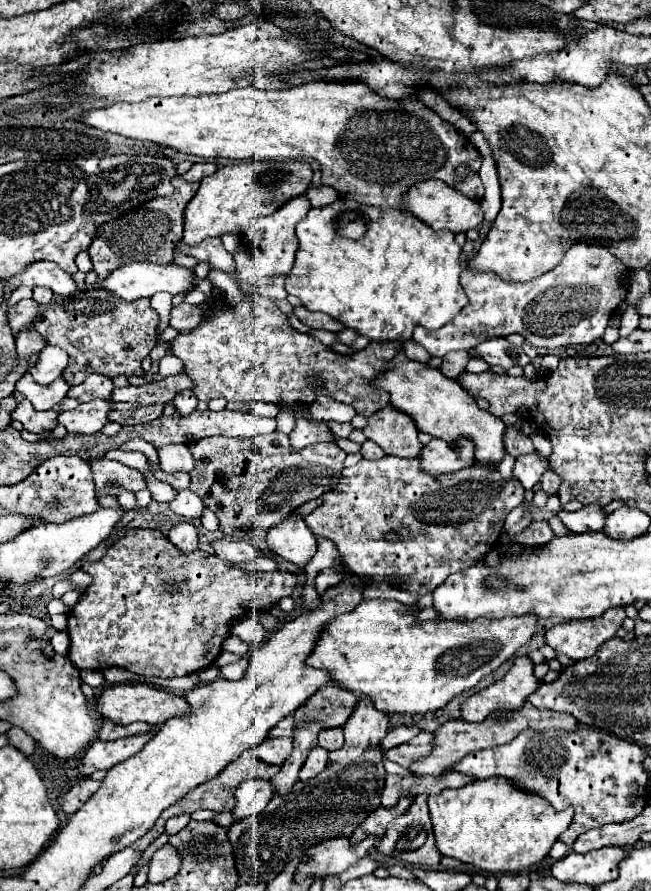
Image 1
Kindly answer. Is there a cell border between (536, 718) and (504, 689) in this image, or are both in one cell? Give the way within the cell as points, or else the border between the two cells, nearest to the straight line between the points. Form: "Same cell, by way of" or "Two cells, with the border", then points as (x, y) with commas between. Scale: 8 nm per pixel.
Two cells, with the border (461, 718), (464, 721), (481, 723), (484, 719), (488, 718), (489, 712), (495, 710), (515, 711), (527, 702)

